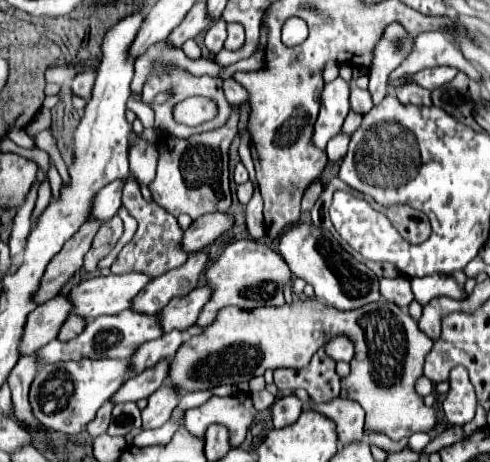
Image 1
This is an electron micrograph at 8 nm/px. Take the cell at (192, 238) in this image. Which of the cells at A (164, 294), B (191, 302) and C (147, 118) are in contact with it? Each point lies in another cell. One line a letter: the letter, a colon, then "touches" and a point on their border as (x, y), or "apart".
A: touches (197, 250)
B: apart
C: apart

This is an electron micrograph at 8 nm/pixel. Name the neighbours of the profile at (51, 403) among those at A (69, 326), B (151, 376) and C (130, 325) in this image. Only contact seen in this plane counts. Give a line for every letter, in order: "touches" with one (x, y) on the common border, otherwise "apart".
A: apart
B: touches (121, 386)
C: touches (83, 358)

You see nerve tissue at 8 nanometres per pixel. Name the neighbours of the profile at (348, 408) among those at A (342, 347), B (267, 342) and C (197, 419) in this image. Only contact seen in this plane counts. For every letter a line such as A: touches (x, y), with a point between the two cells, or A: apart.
A: apart
B: touches (361, 407)
C: apart

